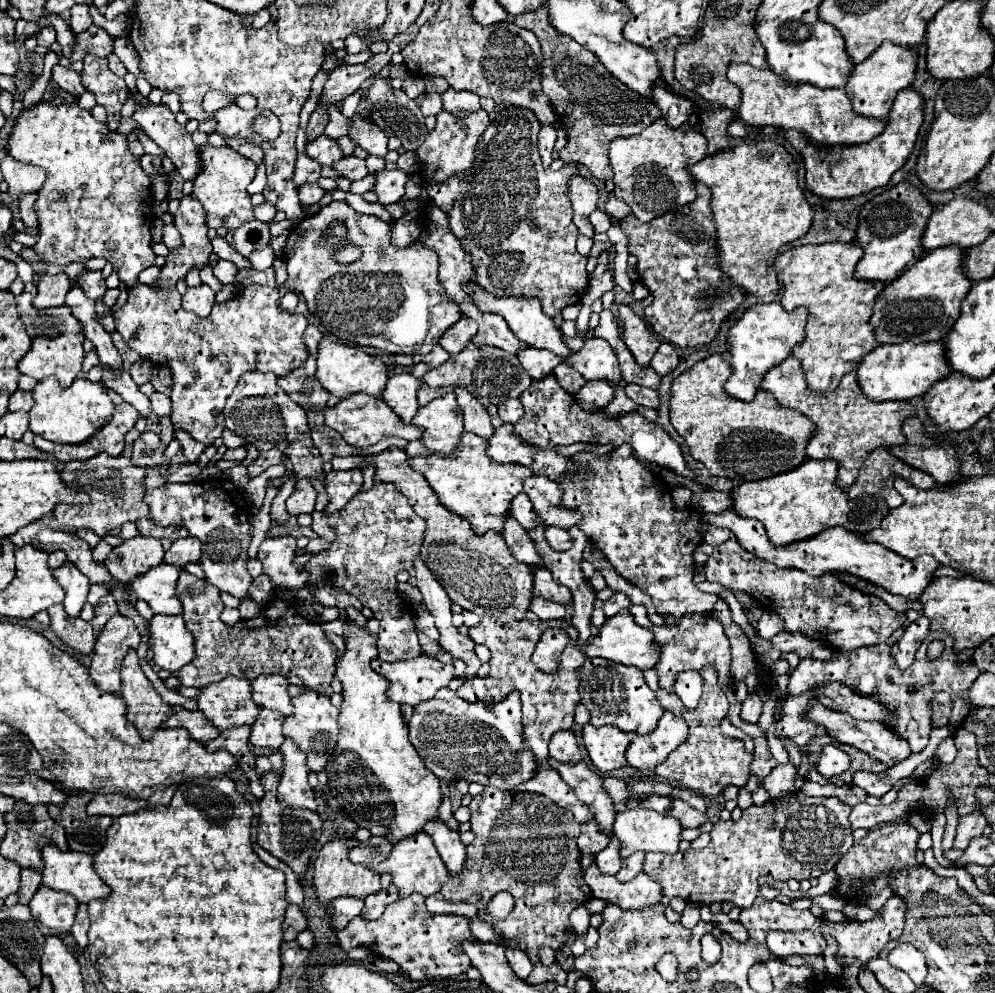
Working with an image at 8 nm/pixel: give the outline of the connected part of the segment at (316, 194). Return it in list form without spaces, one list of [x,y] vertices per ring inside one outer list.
[[[304,184],[302,188],[298,188],[298,192],[300,192],[300,202],[304,202],[304,204],[316,204],[326,192],[318,186],[318,184]]]

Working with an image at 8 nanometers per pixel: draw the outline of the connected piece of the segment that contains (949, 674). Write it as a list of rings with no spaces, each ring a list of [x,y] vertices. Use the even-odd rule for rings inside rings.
[[[944,632],[942,640],[946,644],[946,650],[938,660],[928,660],[926,658],[926,646],[930,644],[932,638],[926,638],[920,650],[916,652],[916,660],[912,662],[910,668],[900,670],[892,658],[892,642],[894,636],[890,636],[886,642],[858,648],[852,652],[834,652],[830,660],[816,660],[814,656],[800,658],[800,664],[789,677],[788,691],[793,691],[793,695],[799,695],[806,691],[811,691],[814,686],[824,686],[832,682],[840,682],[850,686],[856,694],[862,696],[874,696],[880,704],[888,706],[890,712],[896,712],[890,720],[886,720],[886,726],[892,728],[898,736],[902,736],[912,752],[920,752],[928,746],[930,740],[930,730],[932,730],[932,710],[930,702],[934,698],[934,688],[938,684],[940,690],[952,690],[952,692],[964,692],[970,688],[970,684],[978,678],[978,666],[972,660],[974,650],[962,650],[954,652],[952,648],[952,636]]]

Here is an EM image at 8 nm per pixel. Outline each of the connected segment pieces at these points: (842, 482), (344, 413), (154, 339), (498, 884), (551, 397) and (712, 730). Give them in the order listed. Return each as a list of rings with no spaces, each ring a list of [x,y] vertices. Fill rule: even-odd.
[[[790,358],[778,368],[772,368],[766,374],[766,380],[762,380],[762,388],[772,392],[782,406],[802,412],[816,424],[816,434],[806,446],[806,452],[810,458],[840,460],[836,484],[844,490],[856,482],[862,462],[874,448],[906,444],[906,436],[902,436],[902,422],[916,416],[916,408],[910,402],[874,402],[866,398],[858,386],[856,372],[844,376],[842,384],[834,392],[812,392],[806,384],[798,358]]]
[[[354,394],[344,398],[338,406],[328,408],[324,412],[324,424],[330,426],[332,430],[336,430],[350,446],[354,448],[366,448],[372,446],[376,442],[380,442],[382,438],[388,436],[396,436],[396,438],[404,438],[404,440],[420,440],[422,436],[422,428],[414,426],[414,424],[404,424],[392,408],[388,408],[388,404],[382,398],[376,396],[368,396],[368,394]]]
[[[136,284],[128,290],[128,302],[122,308],[112,312],[116,320],[116,330],[122,338],[136,350],[142,358],[148,358],[152,364],[166,364],[172,370],[174,392],[172,392],[172,424],[188,432],[196,442],[212,446],[220,438],[224,426],[224,404],[230,392],[234,390],[238,378],[244,372],[260,370],[274,372],[276,376],[286,376],[292,370],[300,368],[308,360],[308,346],[304,344],[306,318],[296,312],[286,312],[280,308],[280,290],[270,286],[246,286],[232,300],[216,304],[208,318],[194,316],[180,306],[180,294],[174,292],[154,292],[146,284]]]
[[[484,788],[480,796],[472,798],[470,806],[472,818],[470,818],[470,830],[474,832],[472,844],[466,846],[466,862],[460,872],[460,876],[450,878],[442,886],[442,894],[450,902],[472,902],[478,906],[478,910],[486,910],[488,902],[498,892],[510,892],[514,896],[514,908],[504,920],[494,920],[488,912],[484,916],[486,922],[494,924],[496,932],[512,942],[524,942],[528,946],[528,958],[534,962],[534,966],[540,964],[538,960],[538,948],[550,946],[560,948],[568,940],[568,932],[572,932],[570,926],[570,912],[588,902],[590,888],[586,888],[586,882],[582,878],[582,866],[580,866],[580,850],[576,846],[576,838],[580,836],[580,824],[574,820],[570,812],[564,808],[558,808],[552,800],[546,800],[542,794],[528,794],[528,792],[504,792],[498,788]]]
[[[556,376],[534,380],[534,384],[530,384],[530,388],[520,396],[520,400],[524,404],[526,414],[518,424],[514,424],[514,430],[524,442],[536,448],[550,450],[556,446],[570,446],[574,442],[594,442],[600,446],[612,444],[614,448],[618,448],[620,444],[630,444],[638,460],[652,462],[660,468],[674,472],[676,476],[684,476],[690,480],[696,478],[696,474],[686,466],[680,444],[672,440],[668,432],[664,432],[656,424],[650,424],[646,418],[642,418],[638,412],[624,414],[614,420],[606,420],[604,412],[586,412],[578,406],[578,402],[568,392],[562,390]]]
[[[704,666],[700,670],[700,676],[704,680],[704,692],[702,692],[702,700],[700,700],[696,712],[686,712],[686,708],[682,708],[682,702],[678,700],[678,696],[674,692],[666,692],[664,688],[658,690],[658,700],[660,700],[662,708],[670,710],[674,714],[680,714],[690,726],[690,736],[684,744],[680,744],[676,748],[674,754],[670,754],[662,764],[658,764],[654,772],[672,782],[680,782],[686,788],[692,788],[708,798],[716,798],[726,786],[738,786],[738,788],[746,786],[748,778],[752,776],[750,764],[752,764],[754,756],[746,752],[742,740],[730,738],[730,736],[722,734],[722,730],[720,730],[720,720],[728,712],[728,700],[726,700],[726,694],[718,686],[716,668]]]

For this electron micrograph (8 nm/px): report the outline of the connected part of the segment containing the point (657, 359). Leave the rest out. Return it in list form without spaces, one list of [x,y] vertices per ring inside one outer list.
[[[662,342],[660,348],[658,348],[658,352],[654,354],[654,360],[652,360],[650,366],[660,376],[666,376],[666,374],[670,374],[678,366],[678,362],[680,362],[680,356],[678,356],[676,348],[672,344],[668,344],[668,342]]]

